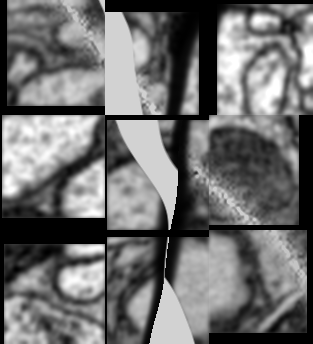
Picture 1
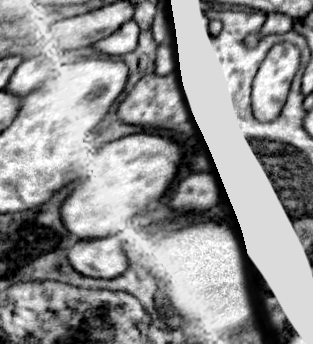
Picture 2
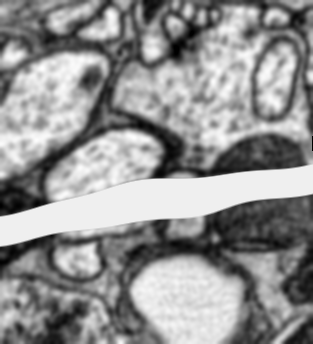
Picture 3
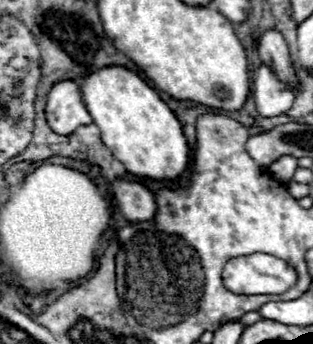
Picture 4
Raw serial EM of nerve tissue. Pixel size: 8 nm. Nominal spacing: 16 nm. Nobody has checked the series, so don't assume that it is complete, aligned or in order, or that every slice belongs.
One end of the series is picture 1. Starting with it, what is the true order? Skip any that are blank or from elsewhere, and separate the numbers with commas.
1, 4, 3, 2

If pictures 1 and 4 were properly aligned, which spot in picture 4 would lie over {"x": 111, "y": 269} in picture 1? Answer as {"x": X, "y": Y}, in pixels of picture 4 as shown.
{"x": 72, "y": 129}

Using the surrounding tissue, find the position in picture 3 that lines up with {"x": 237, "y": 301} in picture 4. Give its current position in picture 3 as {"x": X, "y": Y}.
{"x": 297, "y": 107}

